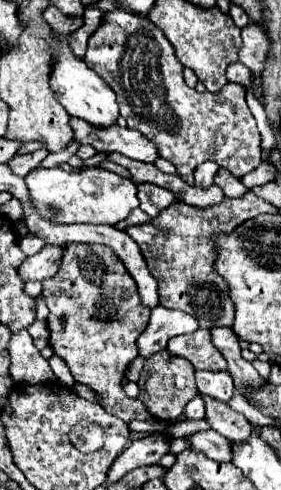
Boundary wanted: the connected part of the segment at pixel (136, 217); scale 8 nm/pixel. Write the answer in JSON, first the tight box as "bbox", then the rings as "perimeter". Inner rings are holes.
{"bbox":[115,207,151,231],"perimeter":[[[137,207],[137,209],[133,209],[133,213],[131,213],[127,219],[119,221],[115,227],[117,227],[119,231],[125,231],[125,229],[131,227],[131,225],[141,225],[141,223],[147,223],[147,221],[151,221],[151,217],[149,217],[147,213],[143,213],[143,211]]]}

